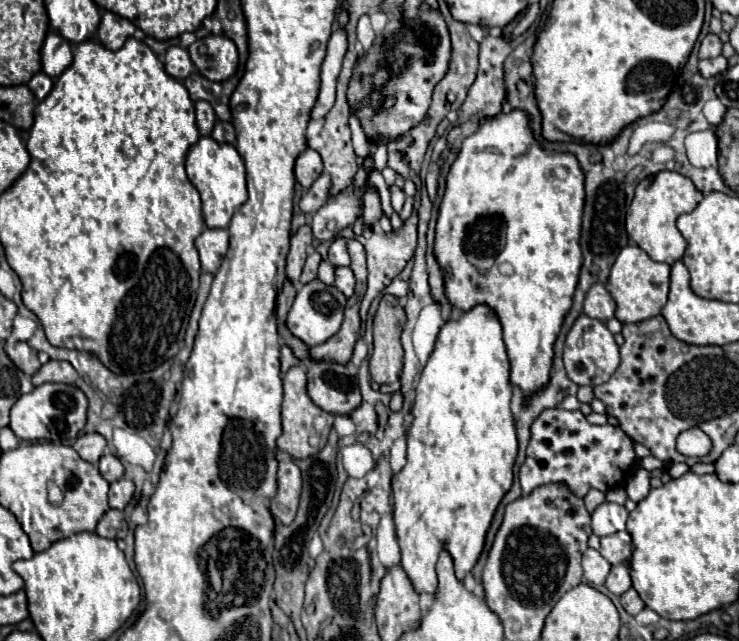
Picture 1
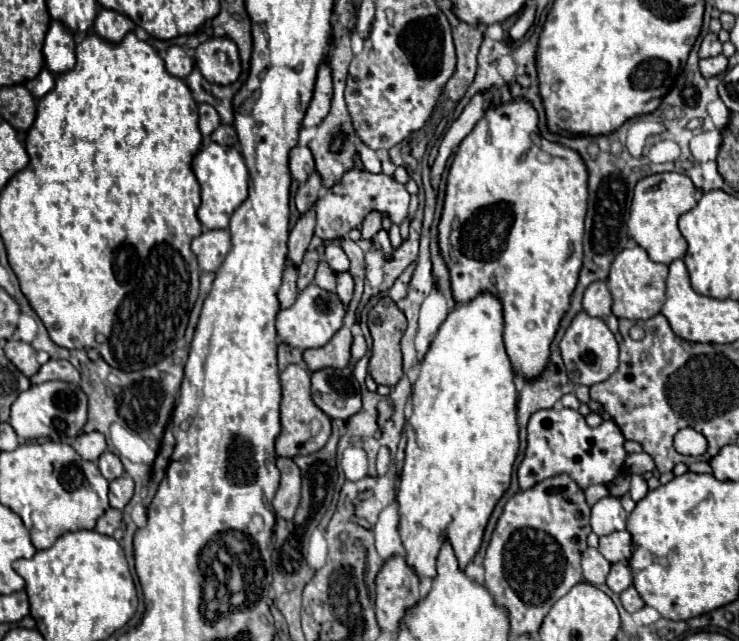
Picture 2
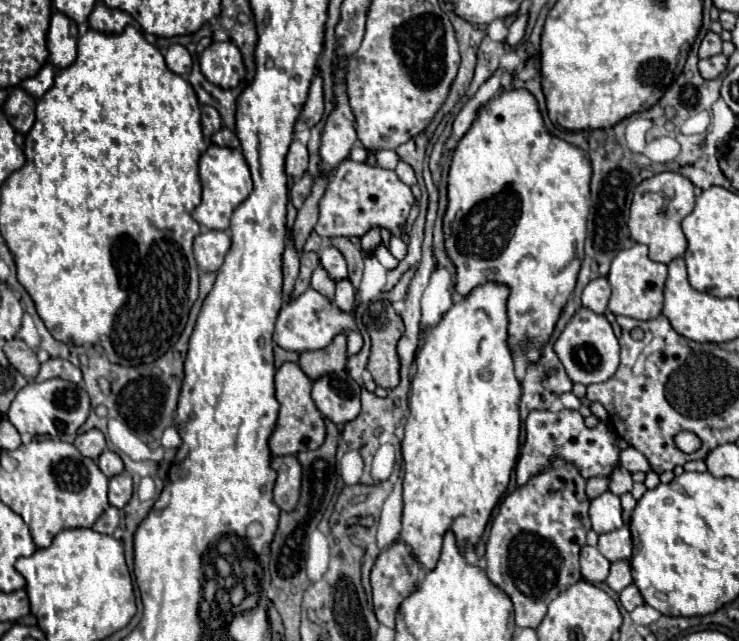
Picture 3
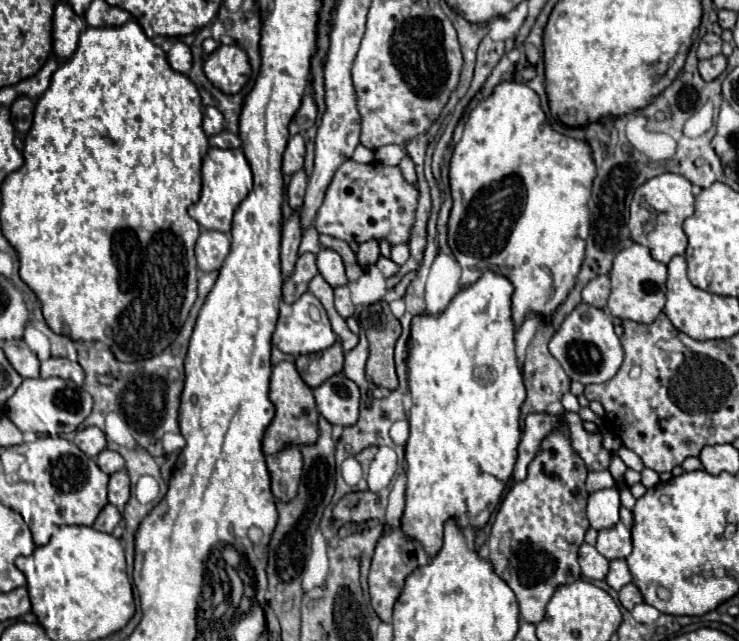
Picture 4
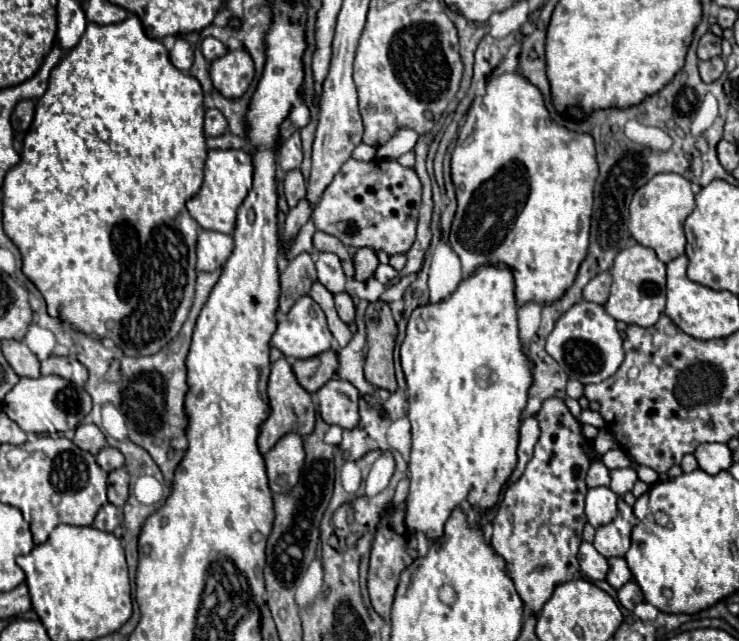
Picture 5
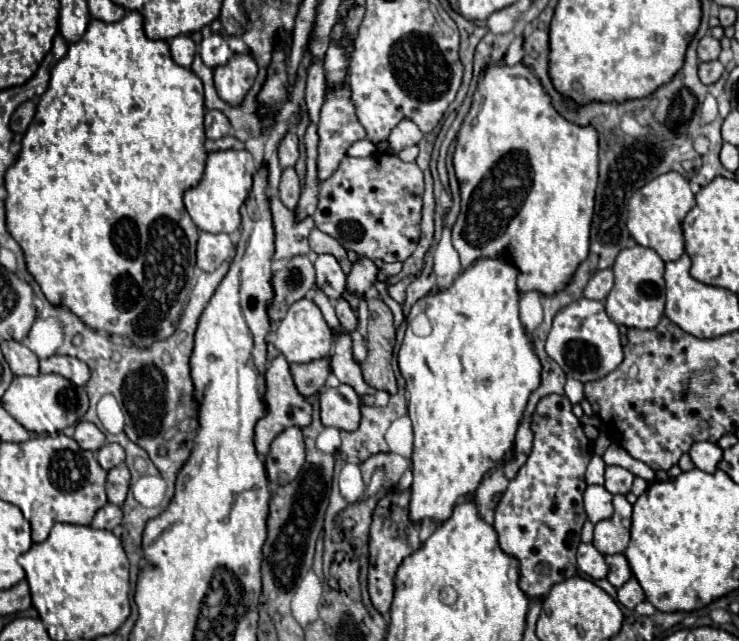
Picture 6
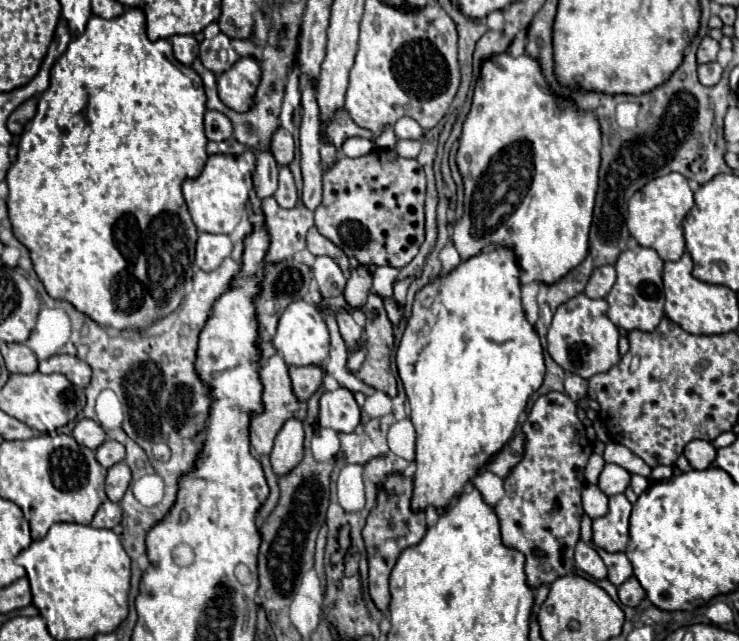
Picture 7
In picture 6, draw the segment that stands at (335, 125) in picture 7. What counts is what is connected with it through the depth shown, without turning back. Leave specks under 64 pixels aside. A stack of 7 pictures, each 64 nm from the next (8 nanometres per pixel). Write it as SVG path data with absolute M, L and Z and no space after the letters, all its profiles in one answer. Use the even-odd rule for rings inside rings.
M344 84L344 92L340 92L340 96L324 96L324 98L326 100L322 104L320 124L318 124L320 148L318 148L318 158L316 158L320 182L328 180L328 176L332 176L332 172L336 172L336 168L340 166L340 160L344 160L348 148L366 136L360 120L356 120L356 108L352 104L352 92L348 92L348 84Z

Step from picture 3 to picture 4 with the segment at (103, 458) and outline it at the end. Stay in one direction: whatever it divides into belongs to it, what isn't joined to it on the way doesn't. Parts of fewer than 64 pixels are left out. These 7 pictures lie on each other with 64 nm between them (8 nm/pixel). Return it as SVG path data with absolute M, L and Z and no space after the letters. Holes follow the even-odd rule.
M102 450L96 458L96 464L100 466L102 472L106 474L114 474L114 472L120 472L124 468L124 458L118 454L118 452L112 452L112 450Z

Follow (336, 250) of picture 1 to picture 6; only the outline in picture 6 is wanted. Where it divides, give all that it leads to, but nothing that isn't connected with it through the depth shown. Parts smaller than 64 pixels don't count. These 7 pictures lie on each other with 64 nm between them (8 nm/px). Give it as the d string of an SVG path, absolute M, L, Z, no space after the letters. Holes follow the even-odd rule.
M320 254L314 262L316 286L332 300L340 298L346 290L346 274L342 272L338 260L332 254Z

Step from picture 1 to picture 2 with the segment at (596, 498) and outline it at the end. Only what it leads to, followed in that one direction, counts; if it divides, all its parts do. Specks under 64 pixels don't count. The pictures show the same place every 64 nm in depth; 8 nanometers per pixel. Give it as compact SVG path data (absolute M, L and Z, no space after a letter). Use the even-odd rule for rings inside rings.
M590 486L590 488L586 488L586 502L588 502L588 506L594 506L598 500L602 500L602 498L606 498L608 496L608 488L604 488L604 486Z

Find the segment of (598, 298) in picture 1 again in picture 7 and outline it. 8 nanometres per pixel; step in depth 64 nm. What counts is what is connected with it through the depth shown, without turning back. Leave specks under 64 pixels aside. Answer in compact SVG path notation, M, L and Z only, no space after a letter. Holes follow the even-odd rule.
M602 266L596 268L588 280L588 286L584 290L584 294L588 298L606 298L606 294L612 290L616 280L616 272L614 266Z

